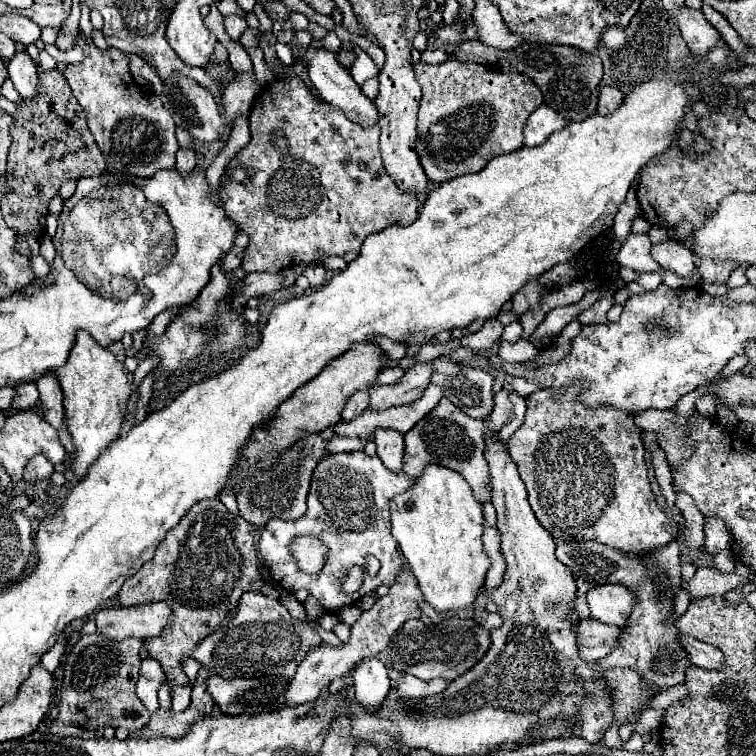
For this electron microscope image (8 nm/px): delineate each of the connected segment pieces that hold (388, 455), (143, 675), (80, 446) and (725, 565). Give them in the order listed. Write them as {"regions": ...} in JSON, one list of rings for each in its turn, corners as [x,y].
{"regions":[[[[380,428],[374,432],[374,442],[378,446],[378,456],[386,468],[400,472],[402,458],[404,458],[404,436],[394,430]]],[[[152,658],[142,660],[136,692],[138,692],[138,698],[142,700],[142,704],[148,708],[148,712],[158,710],[158,688],[164,684],[164,680],[166,680],[164,670],[156,660],[152,660]]],[[[84,330],[78,332],[68,364],[64,368],[56,368],[54,372],[62,386],[64,420],[74,444],[72,472],[78,480],[82,480],[88,472],[88,466],[98,458],[100,450],[118,438],[132,388],[124,374],[122,362],[110,350],[98,346]]],[[[731,549],[720,551],[714,558],[714,567],[721,573],[730,573],[735,569],[735,560]]]]}

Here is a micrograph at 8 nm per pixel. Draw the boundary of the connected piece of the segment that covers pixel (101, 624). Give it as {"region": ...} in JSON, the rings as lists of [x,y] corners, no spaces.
{"region":[[[150,602],[130,608],[108,608],[96,614],[98,632],[112,640],[124,640],[128,636],[152,638],[172,624],[172,608],[166,602]]]}

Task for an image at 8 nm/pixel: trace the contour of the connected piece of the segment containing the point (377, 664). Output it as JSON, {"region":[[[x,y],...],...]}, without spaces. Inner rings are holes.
{"region":[[[366,658],[354,670],[354,698],[368,712],[378,712],[390,692],[388,670],[378,658]]]}

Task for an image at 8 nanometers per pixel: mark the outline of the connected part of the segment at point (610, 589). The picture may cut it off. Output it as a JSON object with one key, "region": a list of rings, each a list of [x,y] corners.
{"region":[[[604,584],[588,592],[588,606],[592,618],[618,628],[626,626],[628,616],[636,606],[634,600],[634,592],[622,584]]]}

